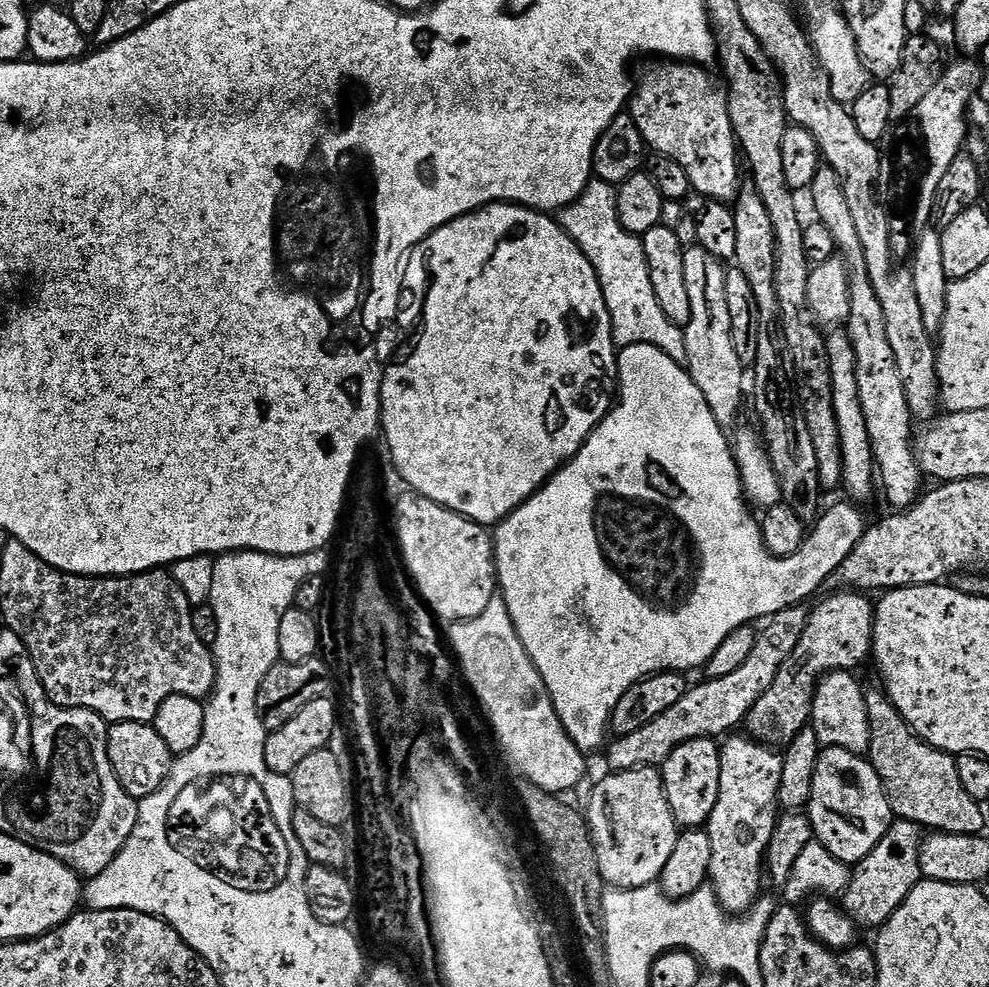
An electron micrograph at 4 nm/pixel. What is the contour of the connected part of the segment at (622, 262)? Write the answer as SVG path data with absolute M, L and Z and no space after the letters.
M595 178L589 180L574 203L559 209L558 223L580 247L582 254L586 254L590 266L594 266L606 306L610 310L612 343L617 349L649 344L670 358L687 361L683 327L671 324L662 314L658 298L654 298L654 286L650 286L650 270L646 266L644 241L627 232L618 222L616 188Z

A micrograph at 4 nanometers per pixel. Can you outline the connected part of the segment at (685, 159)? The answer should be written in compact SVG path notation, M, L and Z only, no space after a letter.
M664 62L661 64L664 64L661 68L650 69L641 78L640 84L638 80L630 97L630 115L638 126L645 145L651 151L653 148L653 153L678 162L678 166L682 166L682 170L686 170L686 178L691 191L697 192L700 198L721 202L735 201L738 189L742 184L740 181L742 160L738 155L736 135L732 133L727 99L721 93L720 96L716 93L711 78L704 73L707 71L701 67L691 66L684 62Z

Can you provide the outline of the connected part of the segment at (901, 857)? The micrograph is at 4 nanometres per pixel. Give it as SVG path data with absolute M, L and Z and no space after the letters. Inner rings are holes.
M897 819L888 828L888 833L851 869L843 885L844 902L842 909L856 925L857 929L872 928L878 930L902 906L915 884L920 883L920 845L922 829L920 825L909 820Z

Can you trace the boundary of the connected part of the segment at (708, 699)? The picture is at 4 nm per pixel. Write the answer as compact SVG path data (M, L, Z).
M795 604L793 608L787 608L776 613L767 621L768 629L757 635L754 650L750 650L750 658L746 658L746 662L742 662L742 666L738 666L738 670L734 670L734 674L726 674L726 678L718 678L717 680L705 679L704 684L698 685L697 688L696 685L689 687L687 694L674 706L670 706L670 710L658 714L658 718L654 718L646 726L634 730L634 734L626 734L613 739L613 744L608 748L609 769L612 772L625 772L631 768L660 766L663 765L666 758L670 758L670 754L675 748L686 742L705 738L720 738L739 729L736 727L739 724L741 727L748 711L754 706L754 702L758 702L758 698L762 698L762 694L776 681L780 667L794 654L794 650L802 638L802 630L806 630L808 625L809 615L809 609L804 604Z

